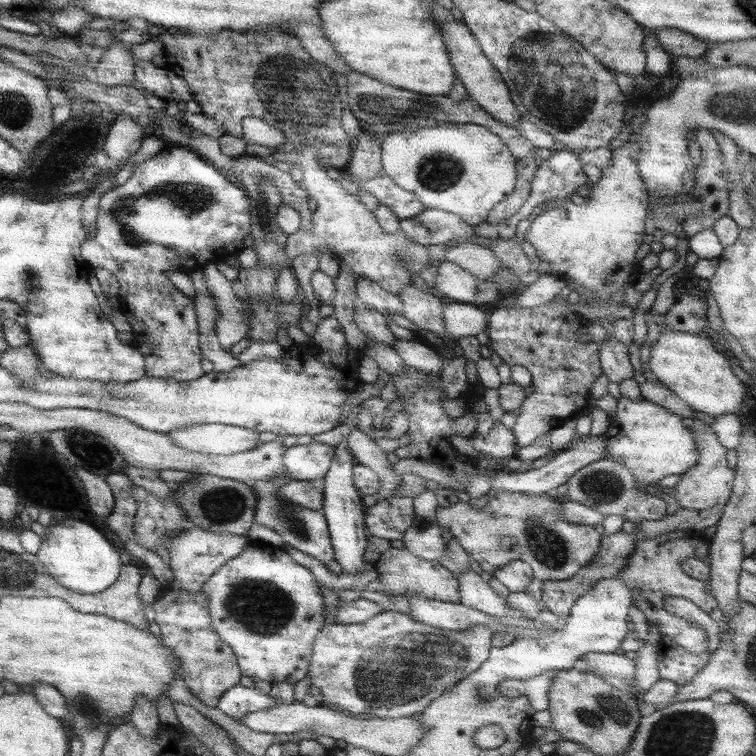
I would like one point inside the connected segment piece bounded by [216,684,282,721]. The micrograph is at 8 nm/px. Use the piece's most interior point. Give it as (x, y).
(238, 701)

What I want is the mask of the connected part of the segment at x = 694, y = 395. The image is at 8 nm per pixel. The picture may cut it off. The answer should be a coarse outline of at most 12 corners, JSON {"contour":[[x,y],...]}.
{"contour":[[662,331],[647,369],[684,404],[737,413],[746,388],[714,340]]}

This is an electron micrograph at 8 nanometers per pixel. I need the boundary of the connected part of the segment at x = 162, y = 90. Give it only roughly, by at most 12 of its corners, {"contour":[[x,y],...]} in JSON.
{"contour":[[136,60],[133,78],[145,93],[170,100],[165,68]]}

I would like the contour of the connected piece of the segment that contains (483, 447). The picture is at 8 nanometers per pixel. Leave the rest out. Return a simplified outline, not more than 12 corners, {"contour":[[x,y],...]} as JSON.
{"contour":[[500,420],[486,436],[471,435],[474,450],[497,461],[515,457],[514,433]]}

